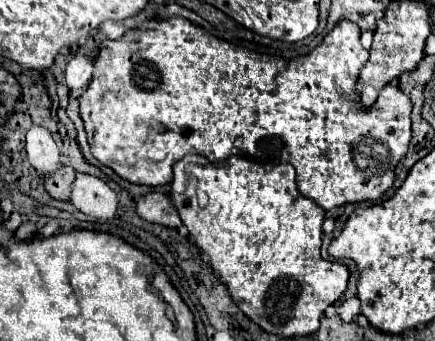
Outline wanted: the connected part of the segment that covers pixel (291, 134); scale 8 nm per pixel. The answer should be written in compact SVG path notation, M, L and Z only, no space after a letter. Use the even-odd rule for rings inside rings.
M180 16L162 20L156 30L128 30L120 40L102 42L100 56L96 58L92 82L88 90L80 96L80 112L82 112L82 122L84 122L86 136L88 136L90 152L98 162L112 168L120 178L132 184L142 184L142 186L162 186L162 184L172 182L172 166L178 160L182 160L186 154L196 152L196 154L202 154L210 162L220 162L220 160L226 160L228 156L248 156L248 158L254 158L256 162L270 162L270 164L288 162L296 168L296 186L302 192L302 196L308 200L314 200L324 210L332 210L348 202L376 200L392 186L394 170L408 152L408 144L412 138L412 130L410 130L412 102L400 88L386 88L384 92L380 92L378 102L374 106L370 108L362 106L360 94L356 90L356 82L358 82L360 68L364 66L364 60L366 60L366 50L360 44L360 28L346 18L342 18L334 26L334 30L326 34L326 38L320 42L320 46L314 52L288 60L288 62L284 58L232 46L226 40L206 34L200 26L194 26L186 18L180 18Z

